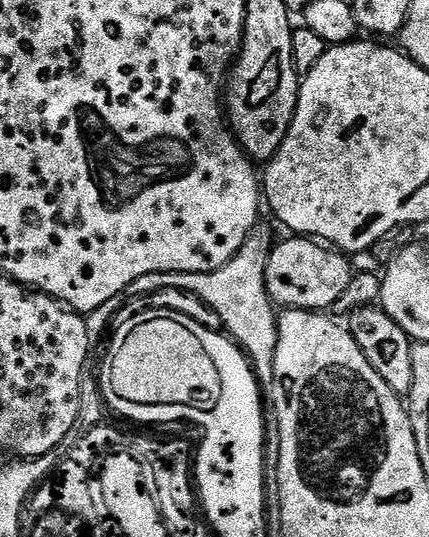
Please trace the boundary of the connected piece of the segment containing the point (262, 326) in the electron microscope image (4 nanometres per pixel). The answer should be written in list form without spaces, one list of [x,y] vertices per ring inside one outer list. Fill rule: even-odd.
[[[255,231],[240,246],[240,250],[220,270],[215,272],[157,272],[144,278],[136,278],[128,286],[125,295],[140,296],[157,288],[180,288],[195,292],[222,319],[221,327],[232,337],[235,344],[246,353],[255,373],[262,378],[273,377],[278,342],[278,317],[276,305],[266,289],[266,267],[270,257],[272,239],[266,232]]]

